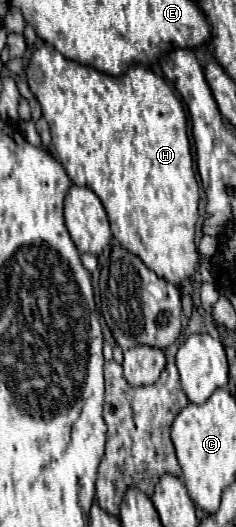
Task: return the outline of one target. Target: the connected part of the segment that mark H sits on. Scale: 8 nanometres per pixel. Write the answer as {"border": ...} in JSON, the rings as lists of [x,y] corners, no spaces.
{"border":[[[42,44],[26,66],[27,82],[42,106],[42,116],[50,124],[56,158],[78,186],[90,186],[102,200],[114,238],[162,276],[180,284],[186,278],[214,282],[212,262],[198,252],[194,234],[198,222],[200,186],[192,168],[186,114],[166,80],[146,66],[130,66],[122,76],[102,74],[90,66],[66,60],[50,44]]]}

